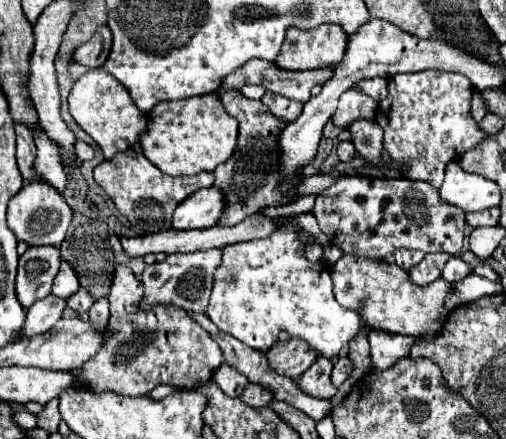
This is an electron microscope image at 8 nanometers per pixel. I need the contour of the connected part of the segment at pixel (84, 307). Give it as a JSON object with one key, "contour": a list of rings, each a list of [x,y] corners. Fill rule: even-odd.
{"contour":[[[80,288],[76,294],[72,294],[72,298],[68,298],[68,306],[70,306],[72,310],[76,310],[78,314],[88,312],[90,306],[92,306],[92,302],[94,302],[94,298],[92,298],[92,296],[88,294],[88,290],[84,290],[84,288]]]}

